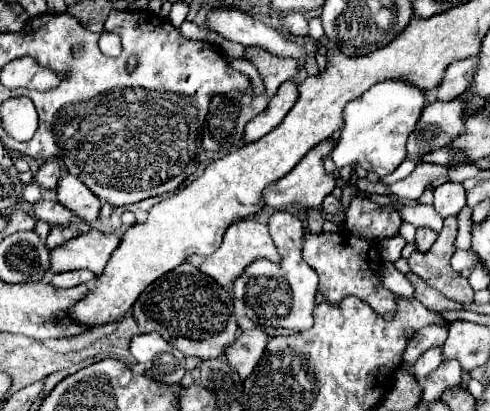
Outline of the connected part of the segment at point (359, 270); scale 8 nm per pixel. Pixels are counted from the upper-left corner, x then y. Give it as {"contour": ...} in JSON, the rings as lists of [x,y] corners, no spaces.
{"contour":[[[348,231],[338,233],[312,233],[306,235],[304,241],[304,261],[318,273],[320,277],[320,291],[326,295],[328,303],[338,303],[348,295],[356,295],[358,299],[366,301],[378,315],[384,315],[388,311],[394,313],[396,299],[394,293],[382,287],[380,281],[380,253],[376,249],[376,243],[364,241]]]}

